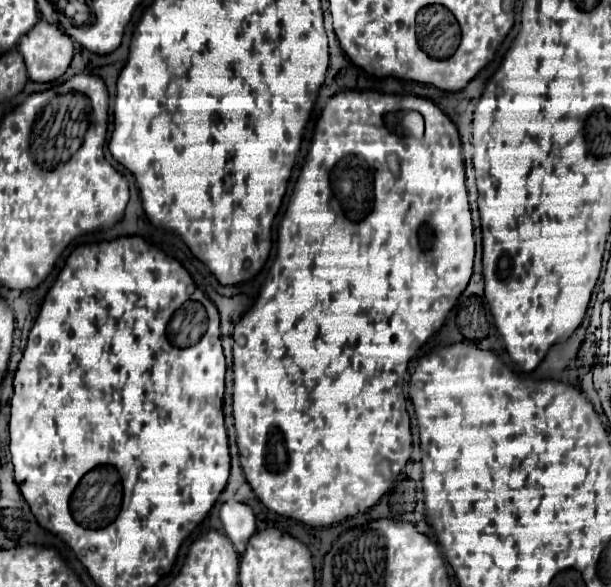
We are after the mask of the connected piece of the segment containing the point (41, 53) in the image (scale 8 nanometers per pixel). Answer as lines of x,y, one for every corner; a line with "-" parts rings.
38,21
30,33
20,39
18,51
26,61
30,79
46,83
64,75
74,55
74,41
56,25

